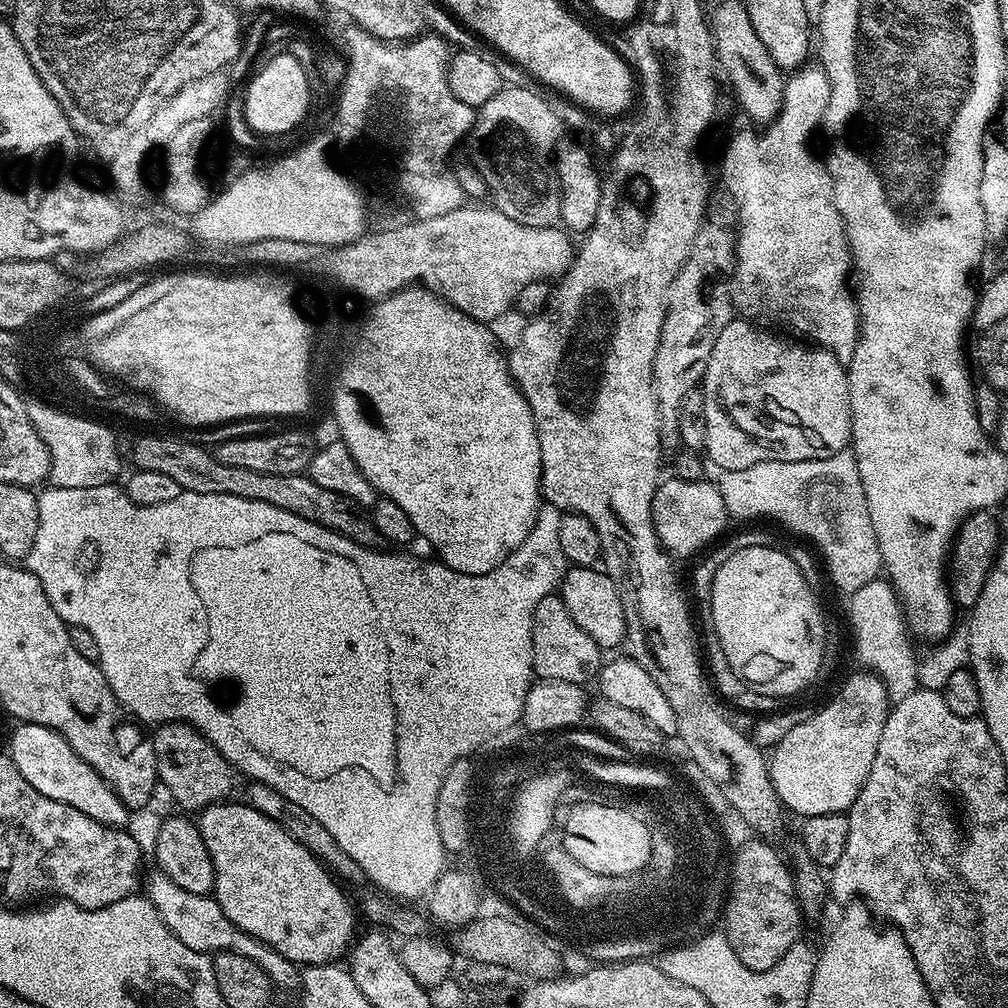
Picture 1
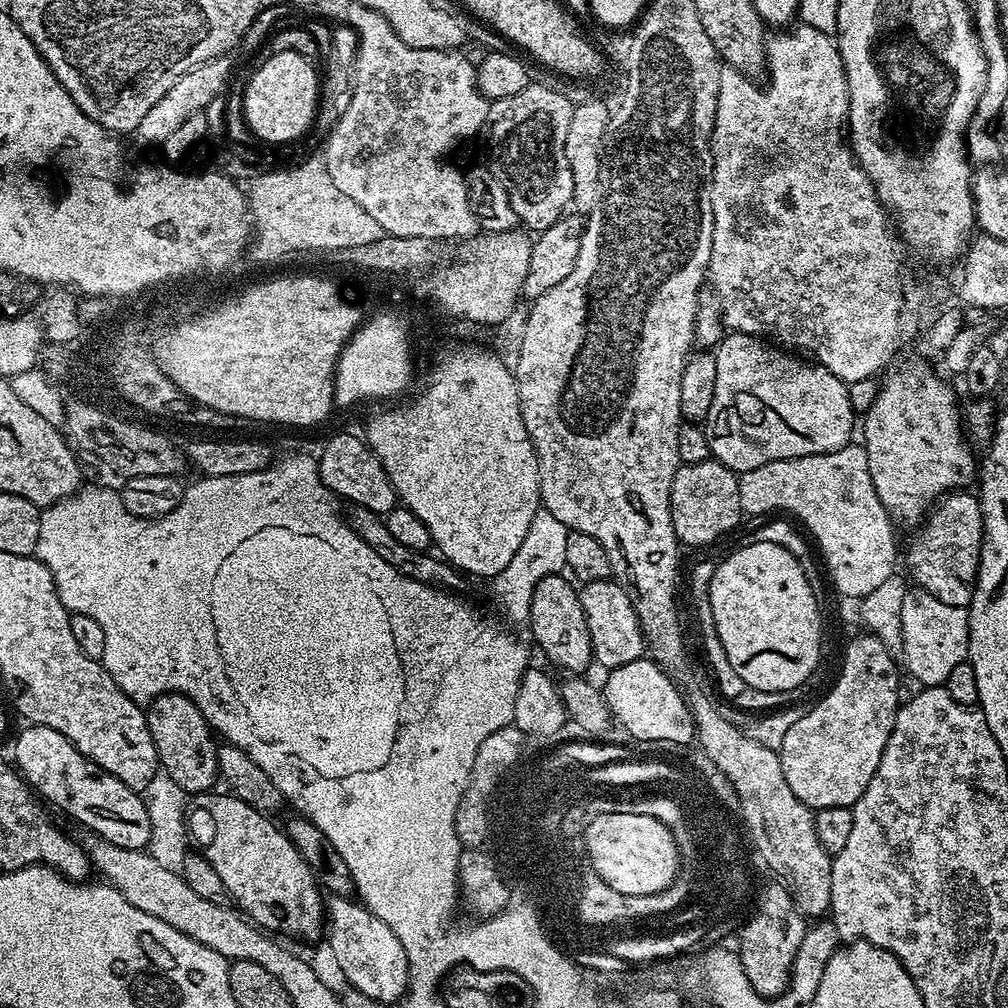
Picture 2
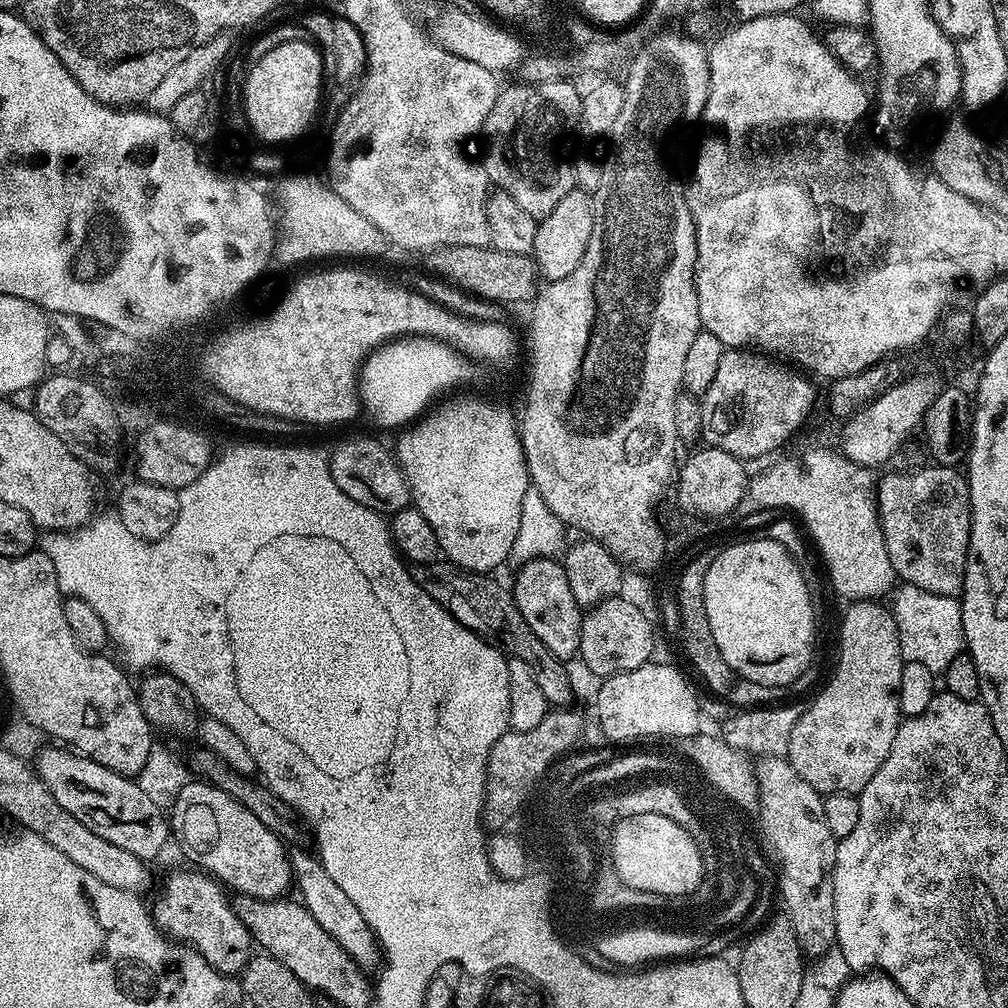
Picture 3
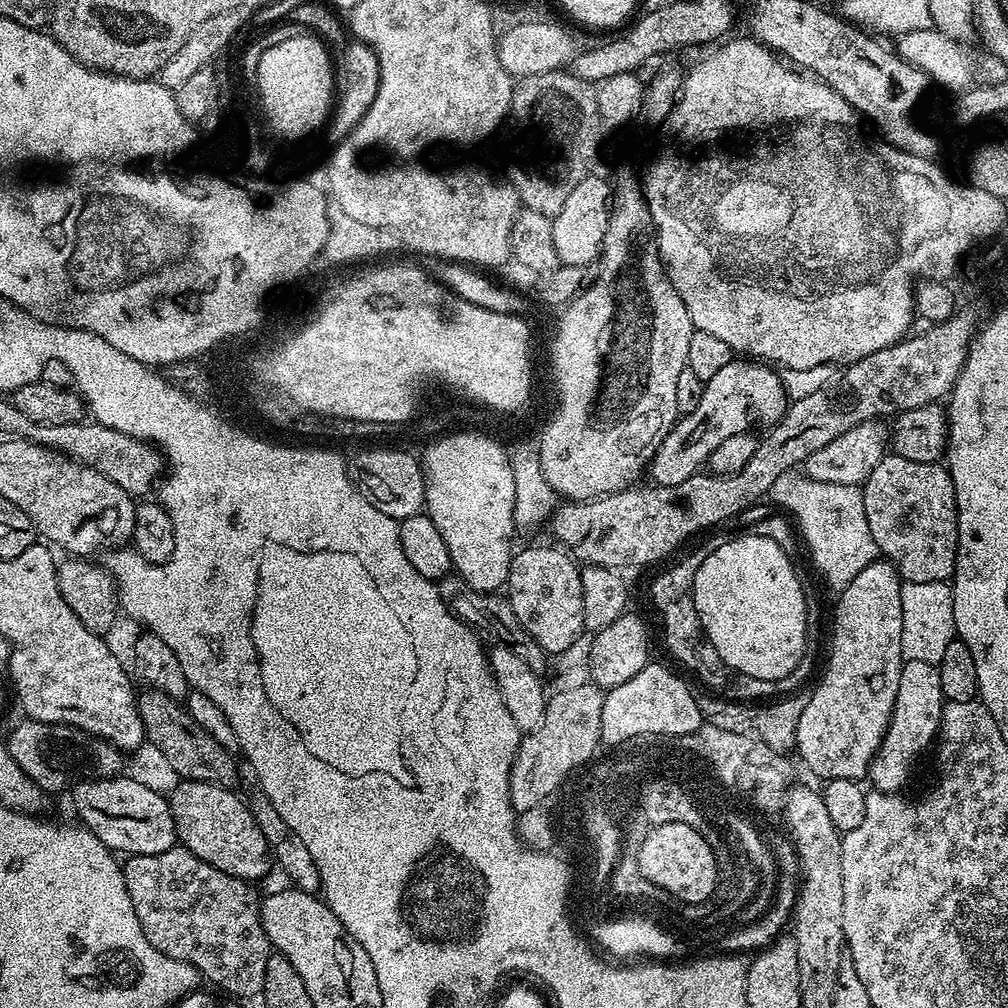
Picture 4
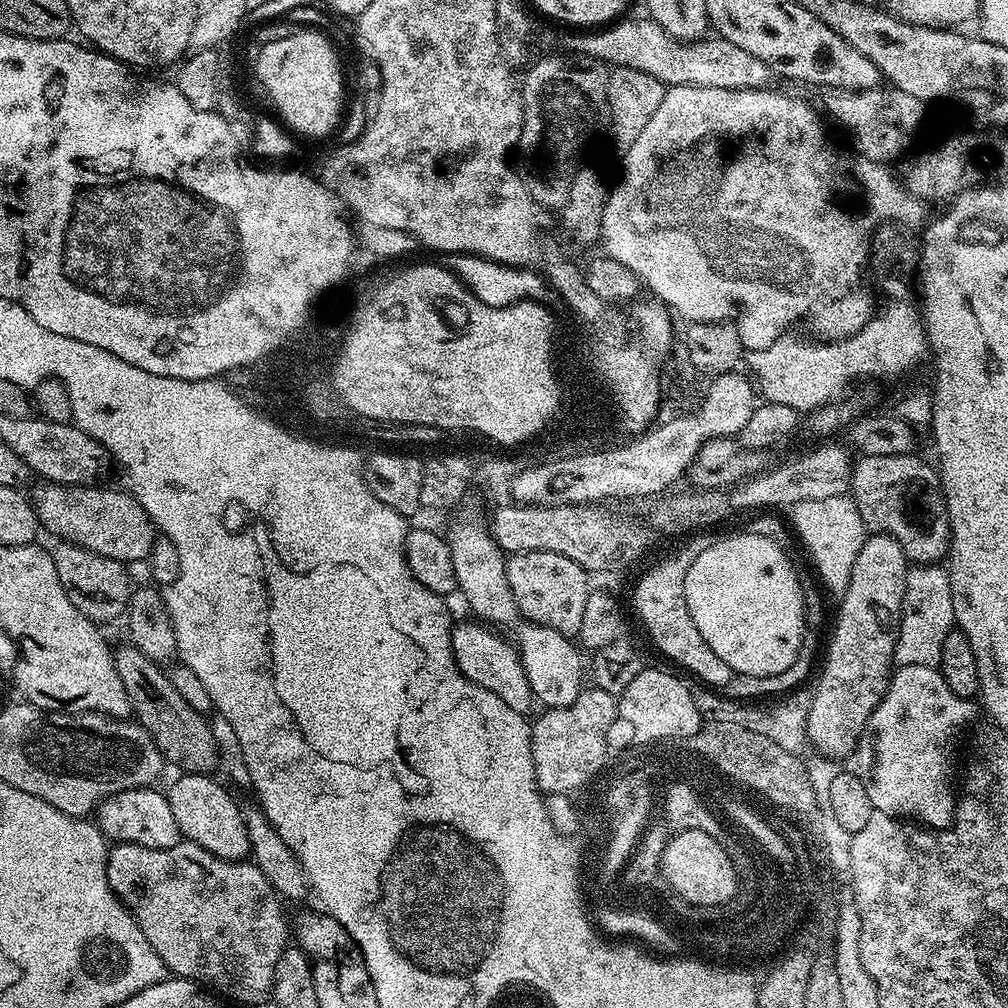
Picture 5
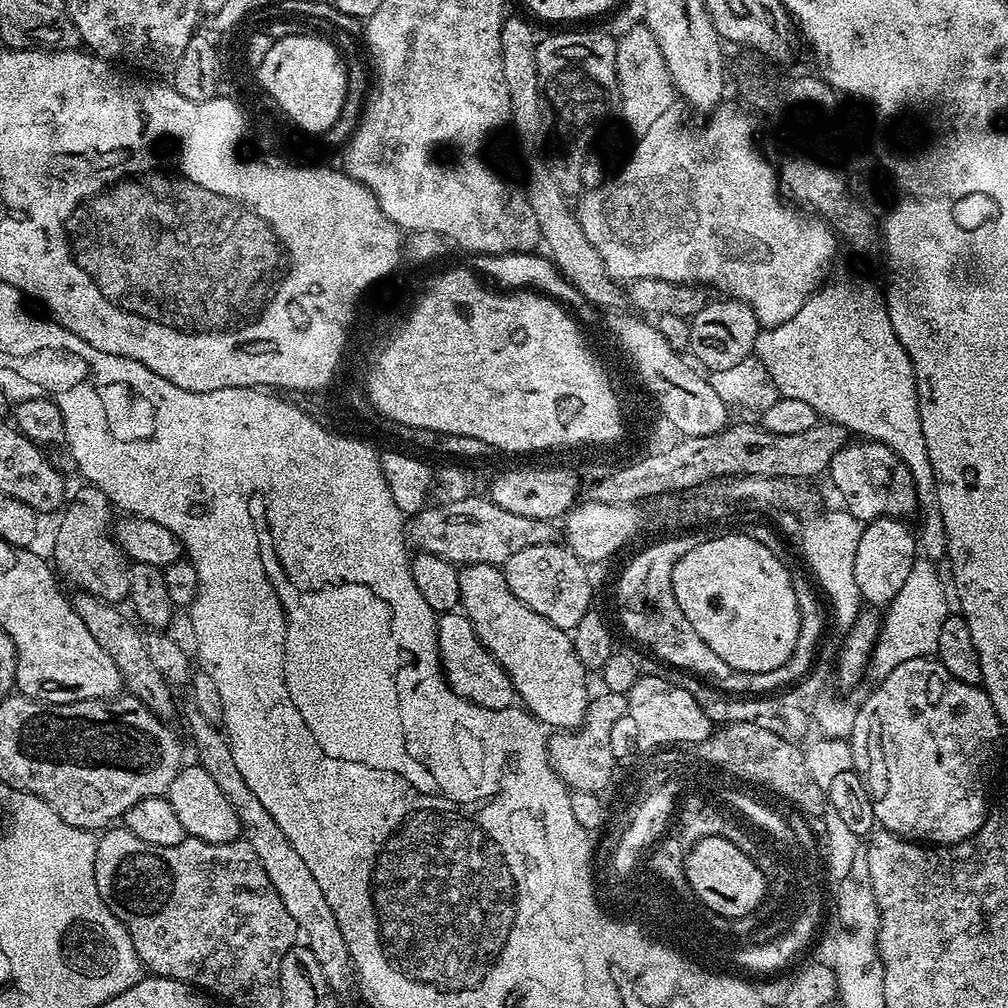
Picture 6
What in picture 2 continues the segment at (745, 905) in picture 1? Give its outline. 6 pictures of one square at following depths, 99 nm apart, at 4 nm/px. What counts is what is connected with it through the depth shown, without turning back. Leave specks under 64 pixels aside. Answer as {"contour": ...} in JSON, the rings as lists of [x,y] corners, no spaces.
{"contour":[[[772,882],[761,894],[756,909],[751,909],[750,915],[743,921],[738,932],[738,955],[746,970],[746,978],[750,978],[750,986],[754,986],[758,994],[774,997],[784,993],[788,986],[788,978],[792,974],[792,963],[798,954],[798,946],[802,946],[805,931],[806,918],[798,910],[787,887],[783,883]]]}

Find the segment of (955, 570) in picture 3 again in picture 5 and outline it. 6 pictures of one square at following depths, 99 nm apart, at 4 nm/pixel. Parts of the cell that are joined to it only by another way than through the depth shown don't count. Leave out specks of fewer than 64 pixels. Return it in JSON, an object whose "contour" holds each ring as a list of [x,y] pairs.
{"contour":[[[916,454],[860,456],[852,466],[850,495],[858,506],[858,514],[862,514],[865,529],[894,538],[913,565],[939,565],[952,547],[952,527],[937,469],[918,457]]]}

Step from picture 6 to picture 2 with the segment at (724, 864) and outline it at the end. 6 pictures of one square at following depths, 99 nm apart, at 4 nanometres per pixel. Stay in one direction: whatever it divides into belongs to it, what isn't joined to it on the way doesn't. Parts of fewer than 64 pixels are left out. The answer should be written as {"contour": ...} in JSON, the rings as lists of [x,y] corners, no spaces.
{"contour":[[[604,813],[588,828],[596,868],[612,879],[620,892],[656,892],[672,880],[672,860],[676,842],[671,829],[646,814]]]}

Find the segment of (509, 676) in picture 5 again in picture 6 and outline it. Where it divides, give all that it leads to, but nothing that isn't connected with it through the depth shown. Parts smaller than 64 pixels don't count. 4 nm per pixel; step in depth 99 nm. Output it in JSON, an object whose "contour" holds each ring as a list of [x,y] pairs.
{"contour":[[[463,611],[443,613],[436,621],[436,637],[440,651],[440,666],[448,687],[462,698],[490,710],[502,710],[513,707],[518,697],[506,670],[482,646],[476,636],[474,626]]]}

